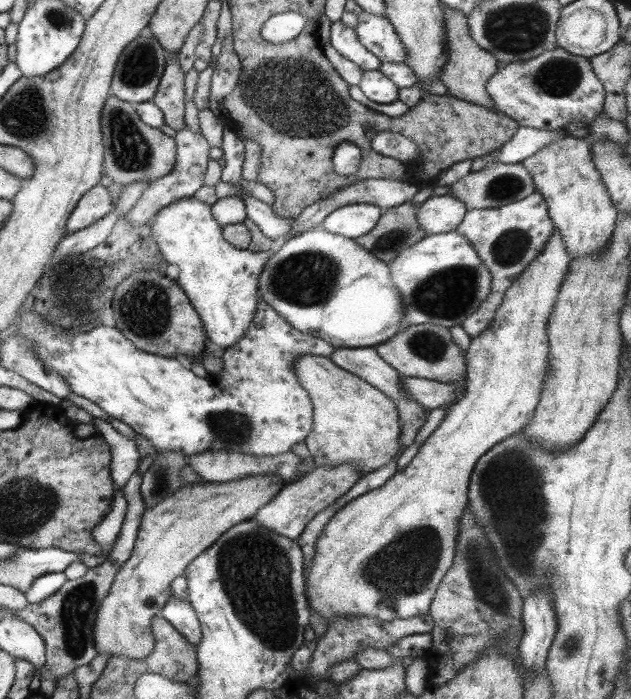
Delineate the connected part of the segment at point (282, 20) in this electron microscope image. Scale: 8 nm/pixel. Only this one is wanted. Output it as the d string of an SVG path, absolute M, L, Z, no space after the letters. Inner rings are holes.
M285 11L270 16L260 28L260 37L269 44L289 43L297 35L308 32L307 21L297 11Z

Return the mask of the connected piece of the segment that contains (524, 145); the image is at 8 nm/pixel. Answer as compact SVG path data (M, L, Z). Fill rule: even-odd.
M519 127L512 138L503 144L496 156L484 155L471 159L470 172L477 172L489 161L502 162L503 164L517 164L525 160L529 155L535 154L543 145L553 140L565 138L567 132L564 128L553 131L536 130L528 127Z

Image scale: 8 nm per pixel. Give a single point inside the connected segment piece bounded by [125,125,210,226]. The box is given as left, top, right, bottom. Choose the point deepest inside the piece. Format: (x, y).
(186, 176)

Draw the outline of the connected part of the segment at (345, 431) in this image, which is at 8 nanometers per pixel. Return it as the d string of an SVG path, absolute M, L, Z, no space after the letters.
M300 354L290 369L312 406L312 425L302 441L313 457L315 467L353 463L358 466L358 474L364 476L397 454L398 410L380 390L335 366L324 355Z

